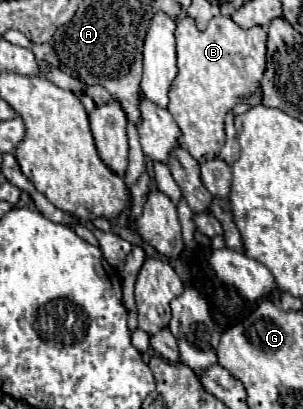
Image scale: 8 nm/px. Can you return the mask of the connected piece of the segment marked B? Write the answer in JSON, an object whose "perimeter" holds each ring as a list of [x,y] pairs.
{"perimeter":[[[180,17],[176,27],[178,75],[170,85],[168,111],[180,127],[180,147],[198,163],[216,159],[224,145],[226,113],[250,97],[266,69],[266,31],[262,27],[242,29],[230,17],[214,17],[204,31],[198,31],[190,17]]]}

